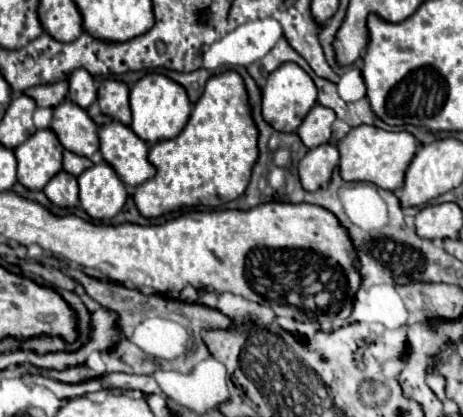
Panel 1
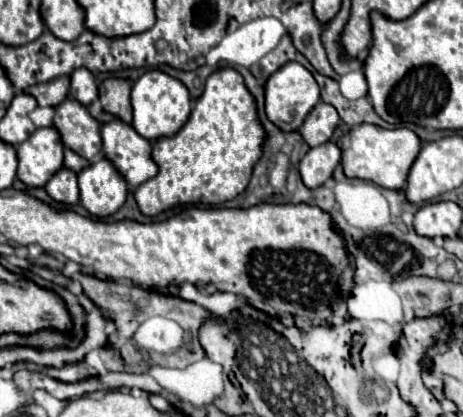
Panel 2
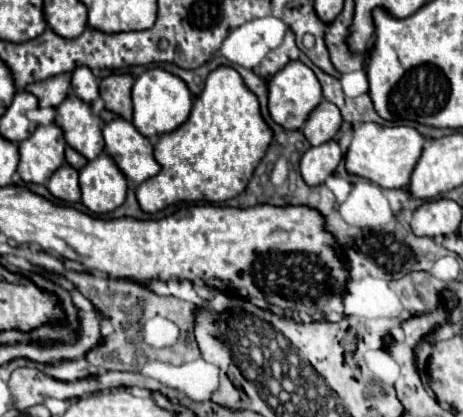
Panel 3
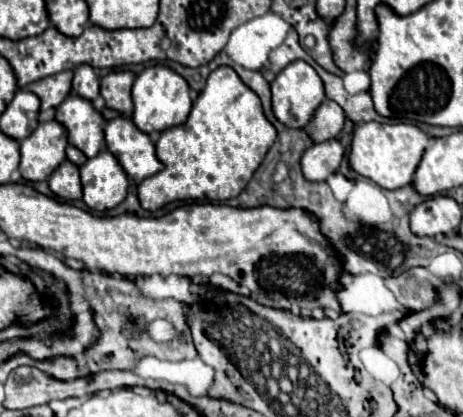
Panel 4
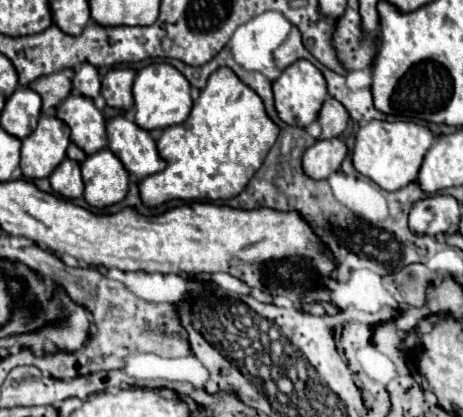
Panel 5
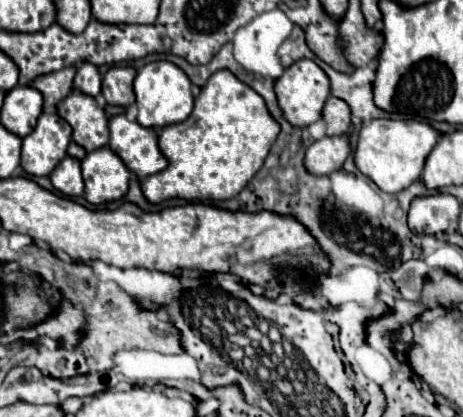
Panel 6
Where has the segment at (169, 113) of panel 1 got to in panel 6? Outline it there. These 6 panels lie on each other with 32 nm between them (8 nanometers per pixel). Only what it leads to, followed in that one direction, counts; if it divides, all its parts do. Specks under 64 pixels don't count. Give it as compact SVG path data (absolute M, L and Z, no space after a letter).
M166 60L150 62L138 72L134 80L134 94L138 106L138 124L144 128L164 128L170 124L184 122L194 106L192 84L188 76L178 66Z

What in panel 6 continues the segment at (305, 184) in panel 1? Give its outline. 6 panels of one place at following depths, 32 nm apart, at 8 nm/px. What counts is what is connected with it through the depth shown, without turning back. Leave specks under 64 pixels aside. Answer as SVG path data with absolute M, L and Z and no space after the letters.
M330 136L314 142L304 156L304 166L314 176L328 176L340 170L350 154L350 144L346 136Z

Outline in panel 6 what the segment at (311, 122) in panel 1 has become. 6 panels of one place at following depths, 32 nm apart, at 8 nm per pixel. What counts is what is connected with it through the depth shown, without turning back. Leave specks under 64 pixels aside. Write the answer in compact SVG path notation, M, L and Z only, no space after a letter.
M330 96L322 110L322 120L326 122L326 136L342 136L350 126L350 108L340 98Z

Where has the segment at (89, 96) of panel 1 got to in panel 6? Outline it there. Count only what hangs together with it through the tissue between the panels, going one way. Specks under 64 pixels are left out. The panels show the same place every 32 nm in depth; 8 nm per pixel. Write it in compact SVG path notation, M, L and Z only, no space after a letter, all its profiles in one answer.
M84 62L74 76L74 88L88 94L88 96L98 96L100 86L102 86L102 78L100 78L98 68L90 62Z

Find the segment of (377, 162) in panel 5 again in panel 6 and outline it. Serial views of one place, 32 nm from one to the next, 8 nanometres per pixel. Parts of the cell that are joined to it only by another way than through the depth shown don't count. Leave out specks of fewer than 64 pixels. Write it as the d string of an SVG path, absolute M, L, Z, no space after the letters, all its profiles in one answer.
M370 120L358 134L354 150L356 168L368 176L384 192L400 192L416 182L422 174L428 152L438 142L440 134L426 122L416 120Z

